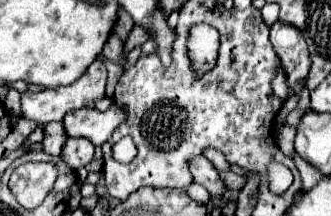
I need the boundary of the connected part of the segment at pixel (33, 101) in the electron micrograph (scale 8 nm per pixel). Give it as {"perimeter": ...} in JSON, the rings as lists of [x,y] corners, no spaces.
{"perimeter":[[[96,59],[88,67],[86,75],[82,75],[80,79],[76,79],[70,85],[42,89],[38,93],[30,93],[30,91],[22,93],[22,117],[24,119],[30,119],[30,121],[36,121],[38,125],[46,125],[50,121],[62,121],[62,117],[68,111],[80,109],[88,101],[100,101],[104,97],[104,85],[106,85],[106,67],[104,67],[104,63],[100,59]]]}

